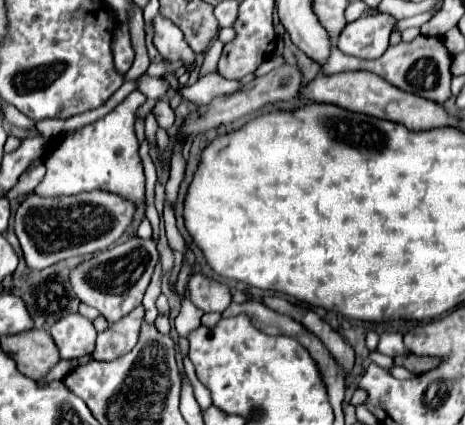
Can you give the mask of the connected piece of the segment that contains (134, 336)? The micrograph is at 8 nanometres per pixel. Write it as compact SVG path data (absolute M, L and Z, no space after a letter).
M138 306L122 320L110 324L106 332L100 332L92 358L98 362L110 362L114 358L128 354L136 346L142 318L144 318L144 308Z

